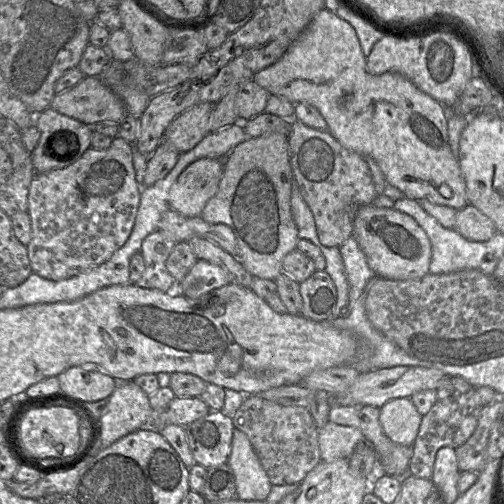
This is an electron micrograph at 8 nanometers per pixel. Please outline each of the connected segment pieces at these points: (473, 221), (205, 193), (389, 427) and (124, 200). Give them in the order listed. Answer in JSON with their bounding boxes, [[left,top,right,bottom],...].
[[453,204,497,241],[168,158,224,217],[379,398,422,446],[26,136,141,281]]

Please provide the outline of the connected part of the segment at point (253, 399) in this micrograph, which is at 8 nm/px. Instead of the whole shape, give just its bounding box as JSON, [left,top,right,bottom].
[232,395,321,485]

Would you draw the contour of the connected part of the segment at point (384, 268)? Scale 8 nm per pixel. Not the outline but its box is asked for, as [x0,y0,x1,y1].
[352,206,431,280]

